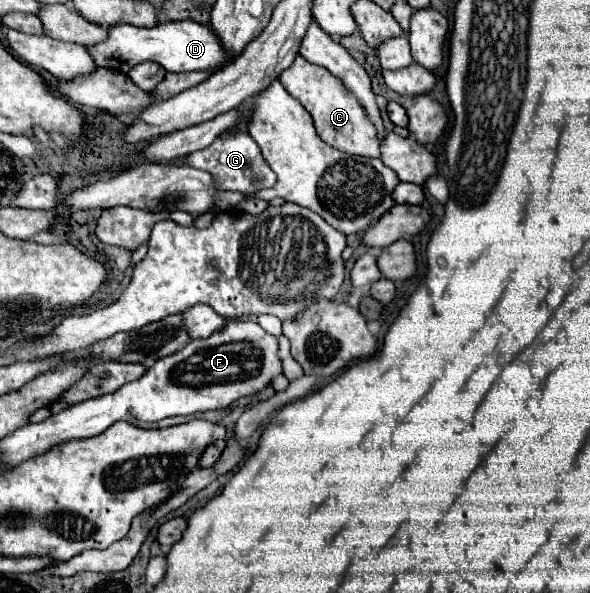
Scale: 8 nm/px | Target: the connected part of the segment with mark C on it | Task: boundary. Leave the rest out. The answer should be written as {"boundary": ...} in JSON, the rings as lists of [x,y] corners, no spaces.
{"boundary":[[[300,54],[296,56],[294,64],[284,70],[282,74],[282,86],[310,112],[314,120],[314,128],[318,136],[332,148],[346,152],[346,154],[358,154],[368,158],[380,156],[380,140],[376,134],[376,126],[372,120],[368,120],[368,114],[364,108],[360,108],[360,102],[356,96],[352,96],[336,76],[332,76],[326,68],[310,64]]]}

